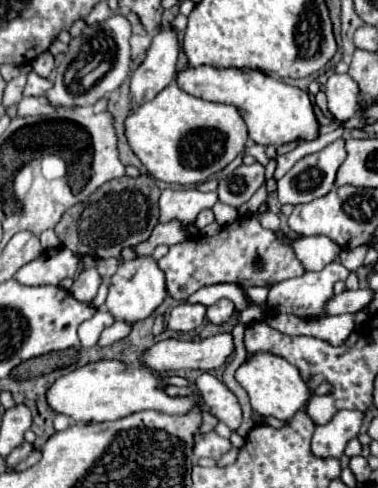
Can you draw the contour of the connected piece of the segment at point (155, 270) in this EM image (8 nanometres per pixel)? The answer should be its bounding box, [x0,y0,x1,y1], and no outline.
[106,257,166,321]

